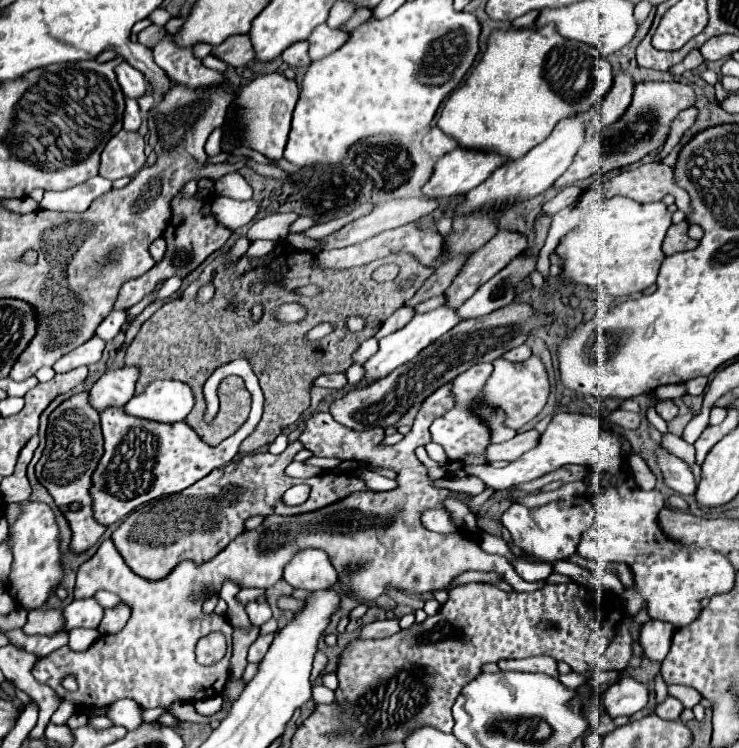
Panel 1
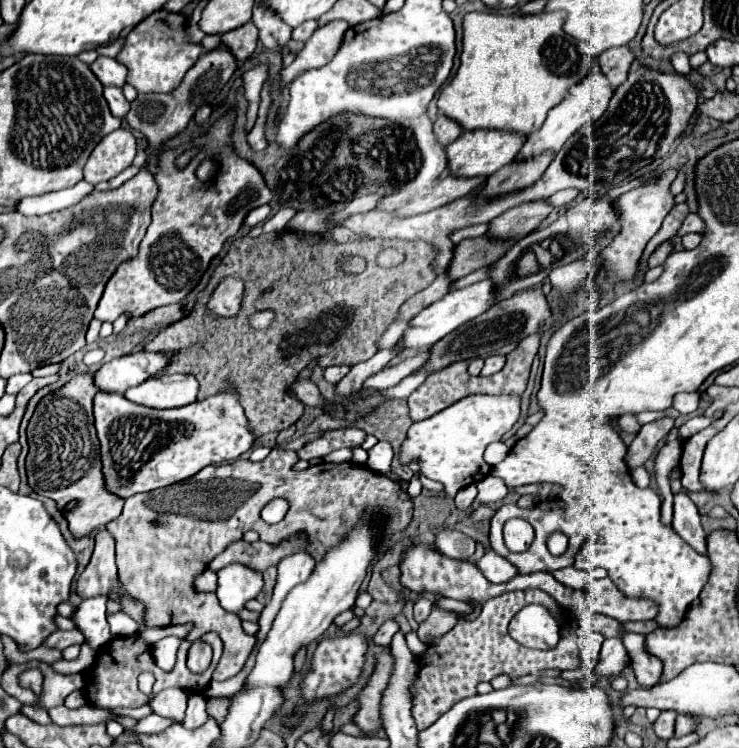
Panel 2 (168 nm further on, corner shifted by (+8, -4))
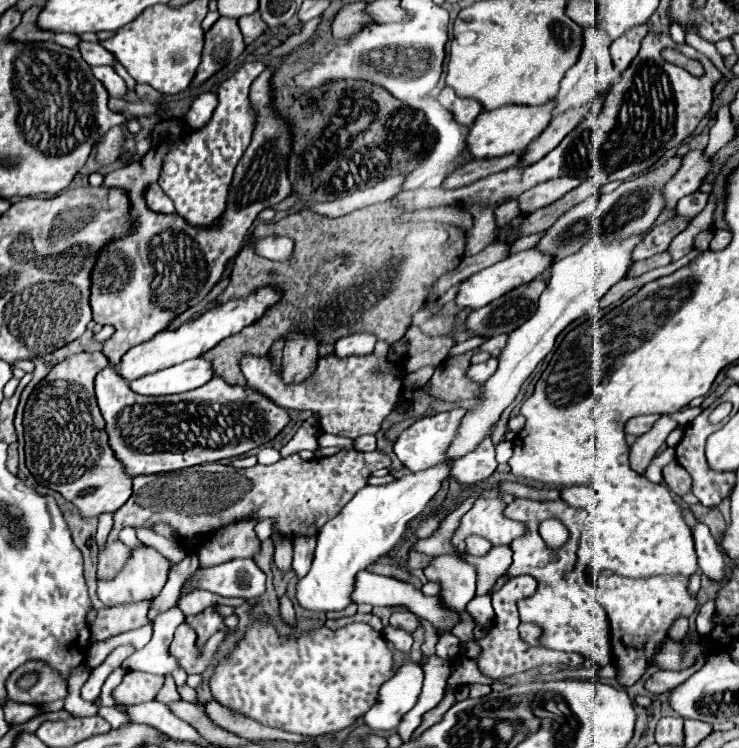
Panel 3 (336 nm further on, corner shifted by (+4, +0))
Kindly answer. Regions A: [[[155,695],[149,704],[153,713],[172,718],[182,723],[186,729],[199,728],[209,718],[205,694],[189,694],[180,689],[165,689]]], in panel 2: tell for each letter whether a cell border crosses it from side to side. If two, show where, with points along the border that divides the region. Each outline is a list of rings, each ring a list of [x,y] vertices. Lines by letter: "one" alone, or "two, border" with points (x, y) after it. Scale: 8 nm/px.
A: two, border (189, 694), (186, 708), (182, 722)

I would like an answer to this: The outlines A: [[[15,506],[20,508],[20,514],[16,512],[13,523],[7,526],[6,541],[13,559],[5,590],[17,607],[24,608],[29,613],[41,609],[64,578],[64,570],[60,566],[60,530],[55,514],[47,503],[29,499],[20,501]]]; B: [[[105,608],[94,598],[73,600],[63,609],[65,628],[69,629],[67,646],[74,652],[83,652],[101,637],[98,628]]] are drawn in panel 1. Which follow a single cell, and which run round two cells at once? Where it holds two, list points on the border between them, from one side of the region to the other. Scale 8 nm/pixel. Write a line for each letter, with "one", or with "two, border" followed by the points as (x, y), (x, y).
A: one
B: two, border (97, 629), (78, 627), (70, 631)

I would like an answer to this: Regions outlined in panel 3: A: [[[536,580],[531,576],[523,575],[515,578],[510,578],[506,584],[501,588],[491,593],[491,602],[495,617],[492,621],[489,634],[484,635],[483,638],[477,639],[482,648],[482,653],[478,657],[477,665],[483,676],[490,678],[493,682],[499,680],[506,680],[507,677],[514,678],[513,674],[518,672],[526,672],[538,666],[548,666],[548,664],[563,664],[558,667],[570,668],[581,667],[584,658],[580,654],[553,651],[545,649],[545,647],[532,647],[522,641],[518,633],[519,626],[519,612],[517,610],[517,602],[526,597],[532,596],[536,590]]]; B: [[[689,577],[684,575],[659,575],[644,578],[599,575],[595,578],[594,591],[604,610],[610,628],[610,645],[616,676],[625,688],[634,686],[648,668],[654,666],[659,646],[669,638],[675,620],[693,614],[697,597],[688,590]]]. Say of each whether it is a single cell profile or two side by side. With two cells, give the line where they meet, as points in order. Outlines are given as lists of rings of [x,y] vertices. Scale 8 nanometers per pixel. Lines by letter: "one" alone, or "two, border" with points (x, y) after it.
A: one
B: one

